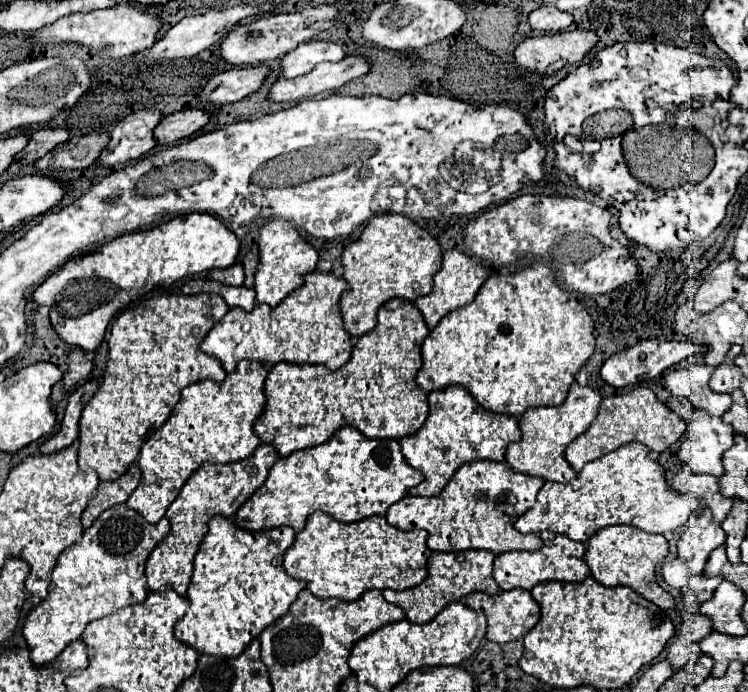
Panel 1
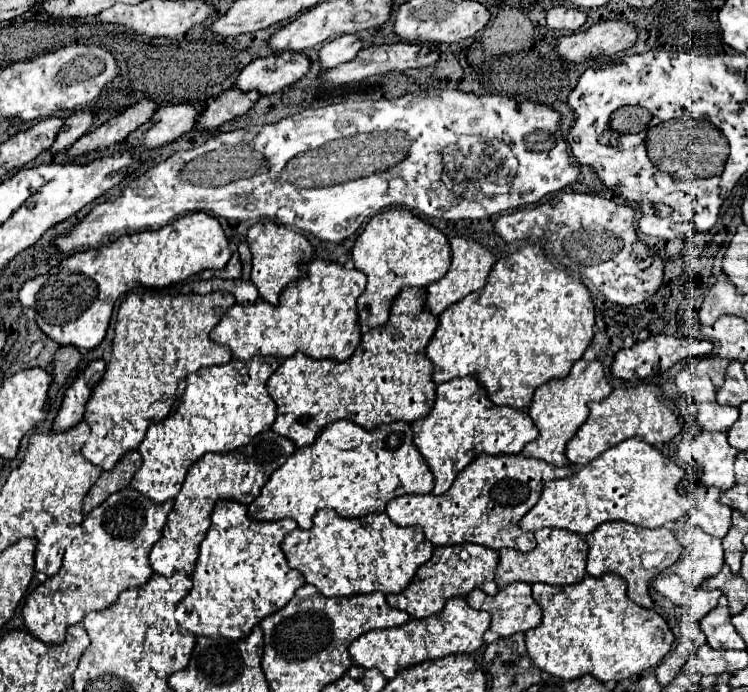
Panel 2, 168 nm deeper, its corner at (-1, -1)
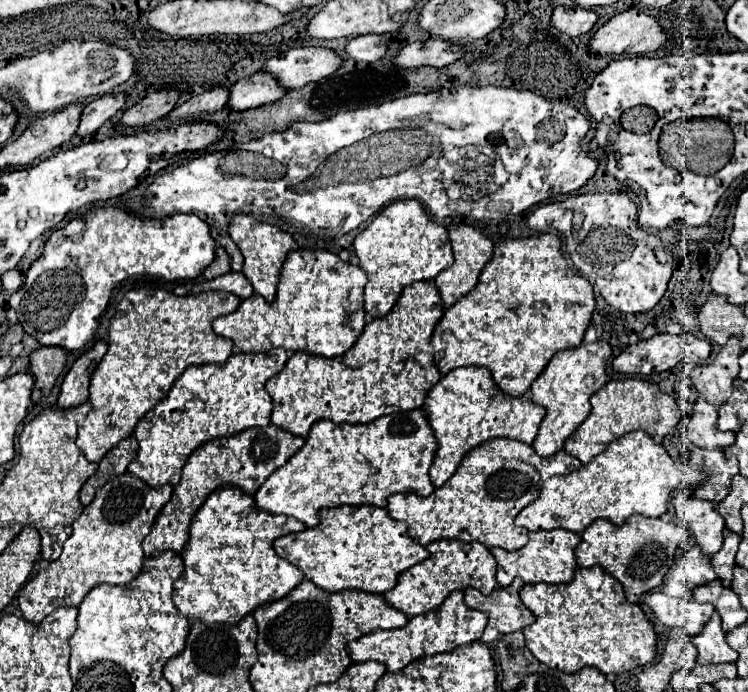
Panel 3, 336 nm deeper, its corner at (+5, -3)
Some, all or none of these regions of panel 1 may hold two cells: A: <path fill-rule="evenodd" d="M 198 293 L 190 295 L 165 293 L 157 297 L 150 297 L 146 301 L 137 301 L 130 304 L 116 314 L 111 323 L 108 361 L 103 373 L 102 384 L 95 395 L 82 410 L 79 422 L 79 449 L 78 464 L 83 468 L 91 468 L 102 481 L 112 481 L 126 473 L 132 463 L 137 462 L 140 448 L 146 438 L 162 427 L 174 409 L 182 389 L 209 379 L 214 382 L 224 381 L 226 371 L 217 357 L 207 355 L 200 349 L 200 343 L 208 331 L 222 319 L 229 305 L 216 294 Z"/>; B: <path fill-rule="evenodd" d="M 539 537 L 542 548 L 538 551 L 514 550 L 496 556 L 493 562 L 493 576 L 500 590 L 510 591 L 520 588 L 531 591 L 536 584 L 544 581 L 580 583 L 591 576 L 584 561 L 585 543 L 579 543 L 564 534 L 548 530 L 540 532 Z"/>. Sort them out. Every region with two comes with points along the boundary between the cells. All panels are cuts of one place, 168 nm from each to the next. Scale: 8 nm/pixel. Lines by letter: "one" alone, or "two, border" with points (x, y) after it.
A: one
B: one

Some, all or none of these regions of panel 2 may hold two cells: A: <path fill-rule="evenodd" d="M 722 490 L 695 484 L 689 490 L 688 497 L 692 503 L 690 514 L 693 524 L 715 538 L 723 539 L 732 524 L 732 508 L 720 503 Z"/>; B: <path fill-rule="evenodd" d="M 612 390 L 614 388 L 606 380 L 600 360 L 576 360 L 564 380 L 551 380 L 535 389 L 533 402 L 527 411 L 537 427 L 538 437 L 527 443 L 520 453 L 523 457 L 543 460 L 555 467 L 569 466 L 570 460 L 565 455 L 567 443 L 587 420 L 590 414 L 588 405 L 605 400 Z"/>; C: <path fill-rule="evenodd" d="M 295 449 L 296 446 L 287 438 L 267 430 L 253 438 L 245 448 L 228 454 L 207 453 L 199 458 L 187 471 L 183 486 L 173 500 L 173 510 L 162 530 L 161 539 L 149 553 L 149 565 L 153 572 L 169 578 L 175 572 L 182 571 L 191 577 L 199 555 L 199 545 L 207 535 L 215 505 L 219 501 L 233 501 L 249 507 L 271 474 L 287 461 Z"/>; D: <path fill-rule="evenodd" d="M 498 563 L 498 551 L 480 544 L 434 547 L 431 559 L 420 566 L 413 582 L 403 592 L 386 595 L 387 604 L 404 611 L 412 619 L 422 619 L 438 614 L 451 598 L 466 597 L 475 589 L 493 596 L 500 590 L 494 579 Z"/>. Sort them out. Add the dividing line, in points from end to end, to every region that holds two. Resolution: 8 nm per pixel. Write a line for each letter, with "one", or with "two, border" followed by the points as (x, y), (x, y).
A: one
B: one
C: one
D: one

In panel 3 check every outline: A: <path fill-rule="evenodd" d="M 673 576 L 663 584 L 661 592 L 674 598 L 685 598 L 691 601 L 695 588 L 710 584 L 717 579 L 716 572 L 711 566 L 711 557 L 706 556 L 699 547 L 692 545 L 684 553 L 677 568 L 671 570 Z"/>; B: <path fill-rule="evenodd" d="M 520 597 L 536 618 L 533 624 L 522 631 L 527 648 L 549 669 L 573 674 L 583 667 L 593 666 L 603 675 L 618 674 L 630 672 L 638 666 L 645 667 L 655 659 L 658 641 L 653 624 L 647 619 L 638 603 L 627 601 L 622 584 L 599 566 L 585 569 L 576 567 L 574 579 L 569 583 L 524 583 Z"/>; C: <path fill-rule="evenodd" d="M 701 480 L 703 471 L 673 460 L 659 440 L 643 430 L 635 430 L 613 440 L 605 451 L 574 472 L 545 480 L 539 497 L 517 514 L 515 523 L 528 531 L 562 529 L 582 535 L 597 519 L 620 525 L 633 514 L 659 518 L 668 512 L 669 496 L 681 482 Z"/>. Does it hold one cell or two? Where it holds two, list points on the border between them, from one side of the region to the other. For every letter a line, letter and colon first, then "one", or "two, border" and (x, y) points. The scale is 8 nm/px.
A: one
B: one
C: one

